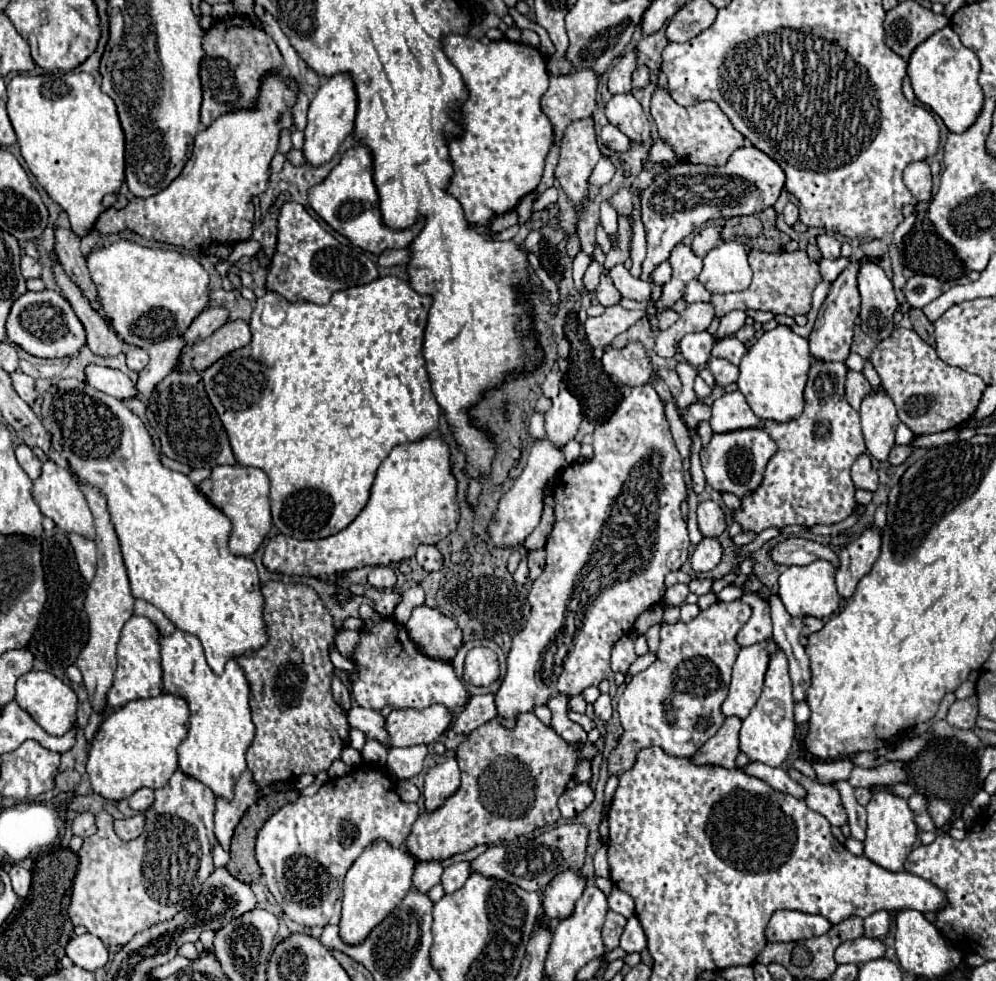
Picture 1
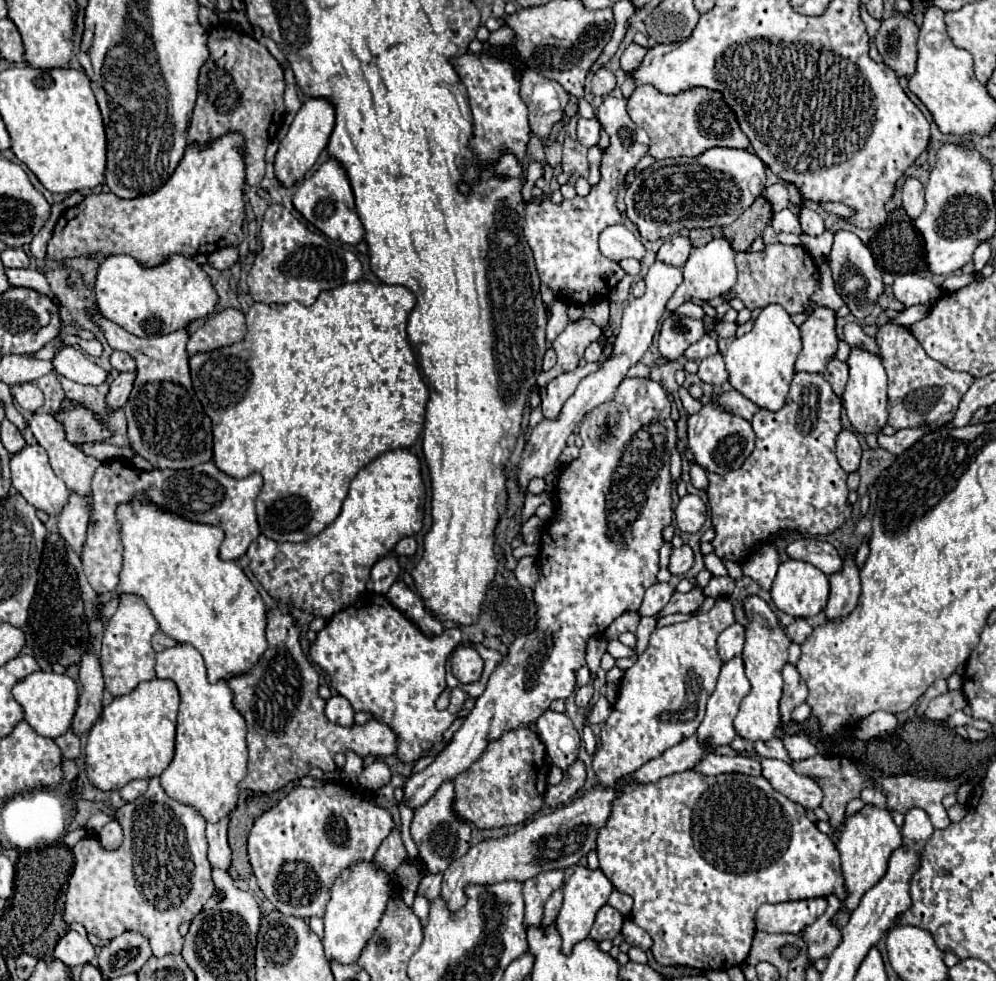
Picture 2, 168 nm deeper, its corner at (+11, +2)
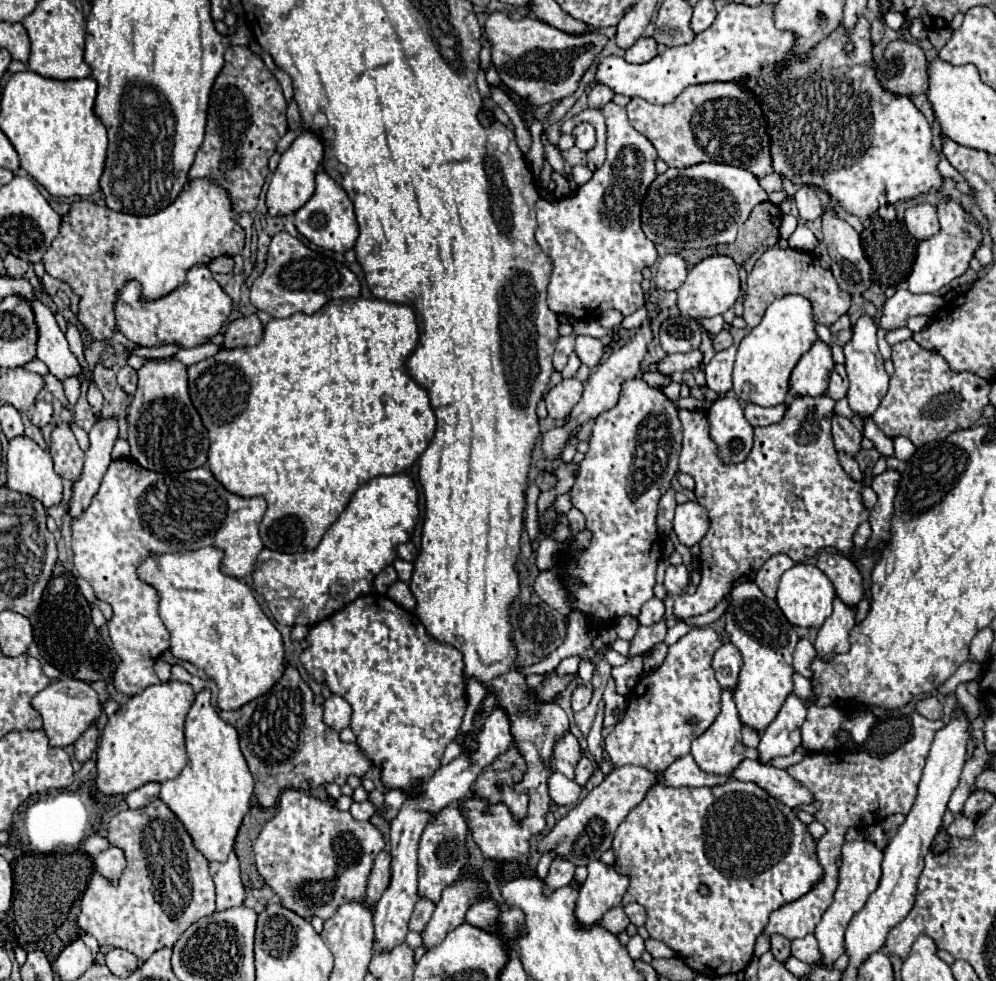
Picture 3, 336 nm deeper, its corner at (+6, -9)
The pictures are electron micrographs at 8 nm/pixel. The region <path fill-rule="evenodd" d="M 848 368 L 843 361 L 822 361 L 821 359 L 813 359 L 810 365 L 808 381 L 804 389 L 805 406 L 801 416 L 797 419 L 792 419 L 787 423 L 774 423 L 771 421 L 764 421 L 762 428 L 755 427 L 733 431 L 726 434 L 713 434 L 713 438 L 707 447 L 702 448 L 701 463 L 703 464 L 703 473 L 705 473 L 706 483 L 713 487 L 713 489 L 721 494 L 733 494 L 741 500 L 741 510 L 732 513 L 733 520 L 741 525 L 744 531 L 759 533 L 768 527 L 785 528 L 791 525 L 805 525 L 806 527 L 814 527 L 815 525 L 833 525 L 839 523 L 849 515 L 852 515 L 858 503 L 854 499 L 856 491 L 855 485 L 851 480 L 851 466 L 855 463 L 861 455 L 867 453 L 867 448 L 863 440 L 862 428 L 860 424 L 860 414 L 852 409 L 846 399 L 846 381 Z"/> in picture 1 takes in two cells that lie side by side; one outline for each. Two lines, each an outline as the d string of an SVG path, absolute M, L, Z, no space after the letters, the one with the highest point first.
M813 359L808 381L804 389L805 406L801 416L787 423L764 421L762 429L777 444L777 453L767 464L761 485L741 500L741 510L732 513L733 520L744 531L759 533L768 527L785 528L791 525L833 525L852 515L858 503L854 499L856 491L851 480L851 466L861 455L867 453L860 424L860 414L852 409L846 399L848 368L843 361L822 361Z
M759 427L726 434L713 434L709 445L700 451L706 483L715 491L721 494L733 494L739 500L750 497L750 494L761 485L767 464L775 453L777 453L777 444L764 429Z

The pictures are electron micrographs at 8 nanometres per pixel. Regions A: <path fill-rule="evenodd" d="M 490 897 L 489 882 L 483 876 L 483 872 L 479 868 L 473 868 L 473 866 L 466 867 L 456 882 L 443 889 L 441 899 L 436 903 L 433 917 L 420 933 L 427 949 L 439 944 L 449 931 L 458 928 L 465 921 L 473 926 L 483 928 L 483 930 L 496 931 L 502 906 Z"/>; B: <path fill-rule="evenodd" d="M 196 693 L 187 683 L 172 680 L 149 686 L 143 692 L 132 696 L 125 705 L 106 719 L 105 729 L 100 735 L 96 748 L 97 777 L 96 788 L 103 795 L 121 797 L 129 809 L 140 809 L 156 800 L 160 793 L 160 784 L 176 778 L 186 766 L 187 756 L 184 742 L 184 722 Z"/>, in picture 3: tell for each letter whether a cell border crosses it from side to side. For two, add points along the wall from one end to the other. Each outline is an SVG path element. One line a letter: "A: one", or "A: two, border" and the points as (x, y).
A: two, border (490, 898), (475, 903), (466, 912), (466, 920)
B: two, border (159, 784), (156, 781), (144, 783), (132, 789), (123, 798)

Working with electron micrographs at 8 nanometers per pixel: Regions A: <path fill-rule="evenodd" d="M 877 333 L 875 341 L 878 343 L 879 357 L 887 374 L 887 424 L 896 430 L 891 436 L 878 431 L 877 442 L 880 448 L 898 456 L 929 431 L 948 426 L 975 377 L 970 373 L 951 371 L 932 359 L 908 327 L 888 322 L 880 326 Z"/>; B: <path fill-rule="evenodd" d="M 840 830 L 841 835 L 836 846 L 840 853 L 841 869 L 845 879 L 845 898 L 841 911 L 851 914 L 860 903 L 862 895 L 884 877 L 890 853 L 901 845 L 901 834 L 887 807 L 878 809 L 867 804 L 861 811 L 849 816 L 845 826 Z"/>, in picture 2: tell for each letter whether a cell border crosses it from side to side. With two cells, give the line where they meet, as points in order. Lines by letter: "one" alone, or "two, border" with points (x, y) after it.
A: two, border (896, 430), (914, 427), (927, 427), (930, 430)
B: one

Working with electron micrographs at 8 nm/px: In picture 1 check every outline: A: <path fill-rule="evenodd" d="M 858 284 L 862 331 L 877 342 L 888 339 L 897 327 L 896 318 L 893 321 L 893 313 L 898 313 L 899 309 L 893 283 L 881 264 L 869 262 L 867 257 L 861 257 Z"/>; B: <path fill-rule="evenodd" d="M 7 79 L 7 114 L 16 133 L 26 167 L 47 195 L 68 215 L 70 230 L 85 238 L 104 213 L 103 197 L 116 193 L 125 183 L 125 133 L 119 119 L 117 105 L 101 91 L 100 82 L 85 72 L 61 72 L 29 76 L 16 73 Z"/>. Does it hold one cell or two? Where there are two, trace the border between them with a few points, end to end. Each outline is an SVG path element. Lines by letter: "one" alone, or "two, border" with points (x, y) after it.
A: one
B: one

